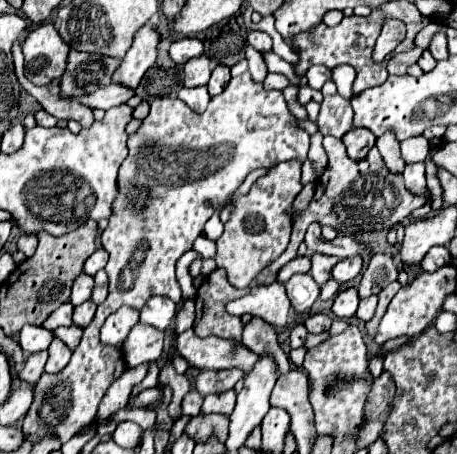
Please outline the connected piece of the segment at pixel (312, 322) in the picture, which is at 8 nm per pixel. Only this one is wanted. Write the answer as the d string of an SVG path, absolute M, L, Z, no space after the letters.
M315 313L315 315L305 319L305 327L309 333L323 333L331 327L331 323L333 323L333 319L325 313Z

